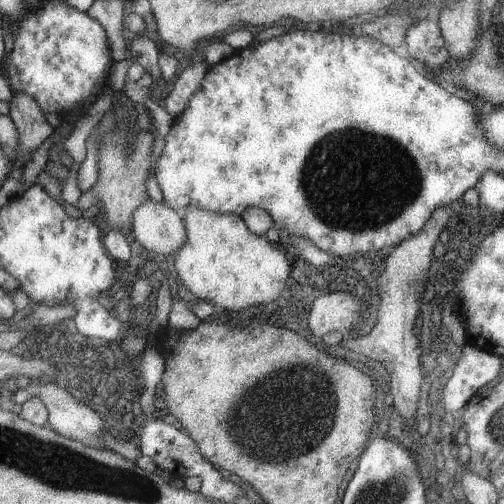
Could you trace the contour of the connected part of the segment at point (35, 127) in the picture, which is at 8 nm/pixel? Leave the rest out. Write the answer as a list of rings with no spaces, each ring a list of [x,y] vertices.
[[[13,94],[9,100],[8,116],[13,120],[19,134],[17,142],[17,161],[26,163],[35,149],[54,131],[45,120],[37,103],[25,94]]]

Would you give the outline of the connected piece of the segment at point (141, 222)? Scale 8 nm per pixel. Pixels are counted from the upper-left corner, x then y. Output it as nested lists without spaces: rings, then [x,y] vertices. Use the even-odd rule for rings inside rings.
[[[147,198],[131,214],[130,237],[143,246],[145,252],[151,250],[161,256],[169,256],[183,246],[185,228],[178,212]]]

